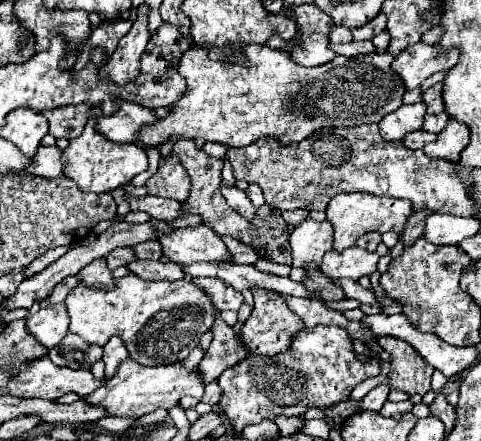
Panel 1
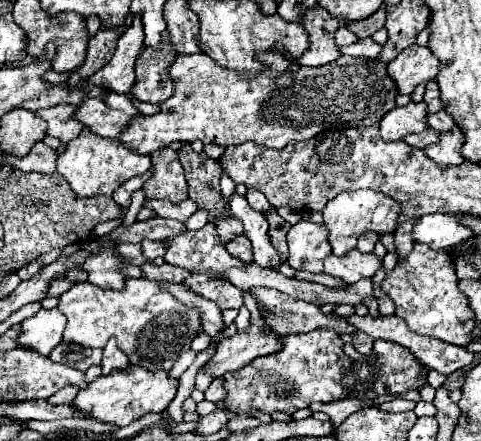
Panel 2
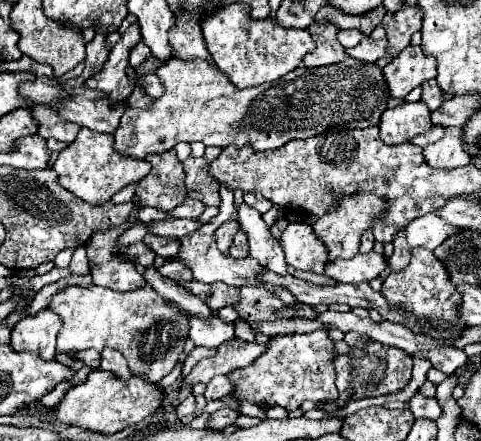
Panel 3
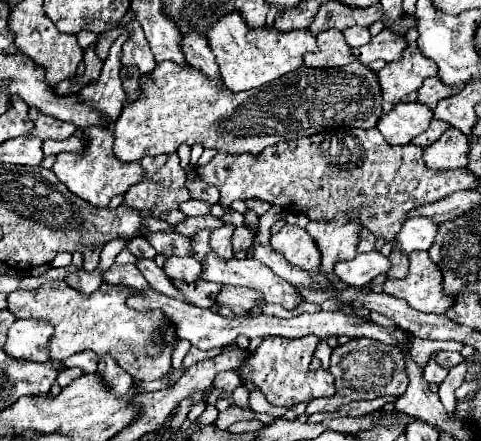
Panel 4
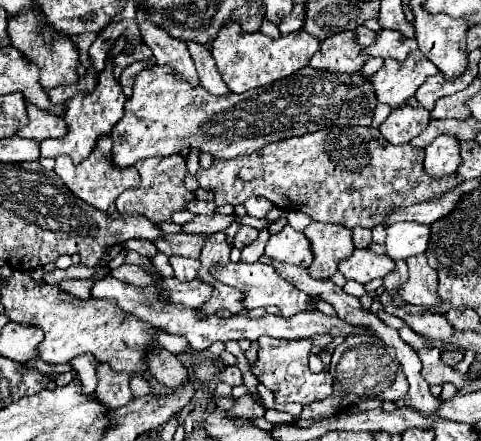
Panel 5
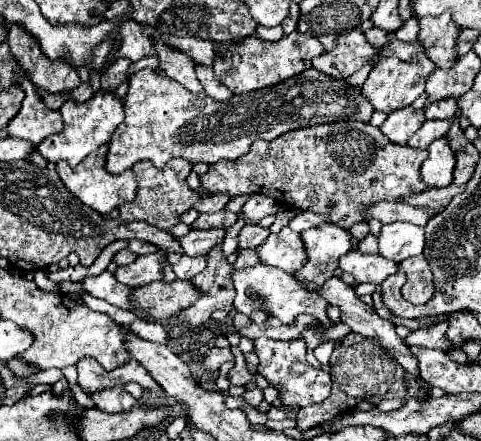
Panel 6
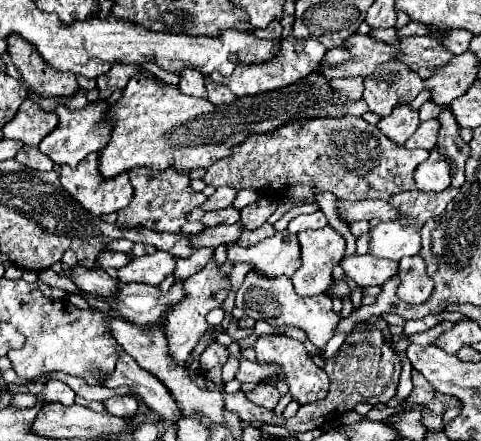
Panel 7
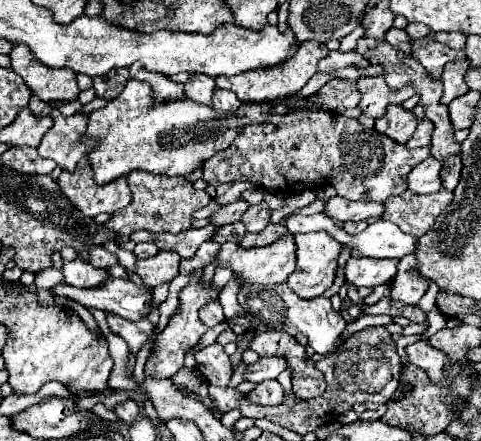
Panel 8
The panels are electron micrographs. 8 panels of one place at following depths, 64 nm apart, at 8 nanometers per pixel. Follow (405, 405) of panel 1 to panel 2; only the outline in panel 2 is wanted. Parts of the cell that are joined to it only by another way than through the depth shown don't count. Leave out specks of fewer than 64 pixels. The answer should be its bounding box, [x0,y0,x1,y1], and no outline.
[380,398,414,412]

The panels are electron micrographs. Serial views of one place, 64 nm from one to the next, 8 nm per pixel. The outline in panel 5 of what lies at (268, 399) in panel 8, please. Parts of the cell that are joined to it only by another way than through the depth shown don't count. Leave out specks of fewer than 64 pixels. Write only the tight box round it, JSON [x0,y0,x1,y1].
[228,394,266,418]

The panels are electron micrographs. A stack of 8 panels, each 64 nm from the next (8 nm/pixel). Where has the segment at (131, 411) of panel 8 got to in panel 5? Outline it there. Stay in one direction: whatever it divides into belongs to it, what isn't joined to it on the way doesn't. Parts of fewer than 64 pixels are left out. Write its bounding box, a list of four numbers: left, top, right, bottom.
[94,366,134,410]

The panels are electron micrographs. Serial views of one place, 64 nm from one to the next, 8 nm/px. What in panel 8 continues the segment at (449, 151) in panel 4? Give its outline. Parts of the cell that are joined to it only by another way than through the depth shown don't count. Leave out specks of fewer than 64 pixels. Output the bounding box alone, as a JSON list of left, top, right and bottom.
[408,156,440,194]

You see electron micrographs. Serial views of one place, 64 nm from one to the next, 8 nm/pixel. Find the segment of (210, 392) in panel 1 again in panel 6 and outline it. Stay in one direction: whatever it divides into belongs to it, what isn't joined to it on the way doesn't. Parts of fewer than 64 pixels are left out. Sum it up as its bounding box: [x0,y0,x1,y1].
[230,346,256,386]

